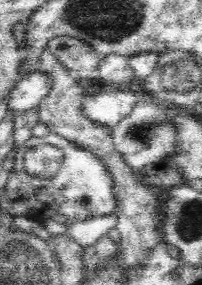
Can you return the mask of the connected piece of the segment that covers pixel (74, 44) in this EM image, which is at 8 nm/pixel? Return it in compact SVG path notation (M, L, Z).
M58 35L58 37L52 37L46 43L46 47L66 67L68 74L74 80L79 80L83 83L91 82L101 59L89 43L80 41L75 37Z

